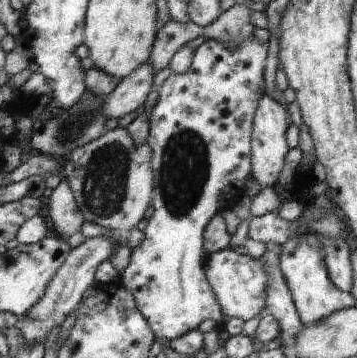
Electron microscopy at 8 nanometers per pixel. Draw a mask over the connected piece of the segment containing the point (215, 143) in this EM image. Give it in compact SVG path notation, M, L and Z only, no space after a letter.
M255 37L247 38L242 44L225 43L221 40L209 39L200 46L196 52L193 66L188 72L183 74L173 73L162 86L160 99L154 106L151 116L150 137L147 143L153 148L154 160L152 163L155 174L154 202L155 213L145 230L146 239L132 252L131 264L122 274L121 281L131 290L139 302L139 309L151 322L156 337L173 341L181 339L189 332L199 329L205 320L214 320L217 323L227 321L226 314L222 305L219 304L218 294L215 293L214 286L211 285L210 278L207 276L207 250L205 249L206 233L209 224L215 216L225 211L230 206L236 204L245 195L247 178L249 178L249 158L253 158L253 114L257 111L263 96L263 70L265 70L265 60L267 60L268 44L261 44Z

